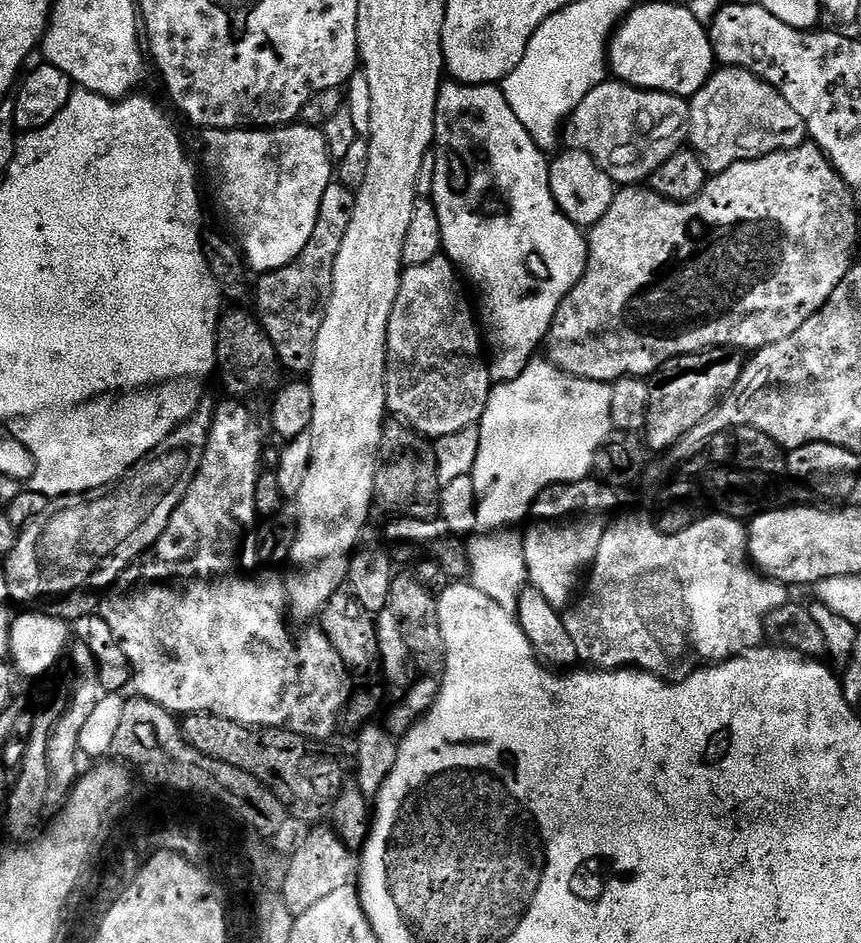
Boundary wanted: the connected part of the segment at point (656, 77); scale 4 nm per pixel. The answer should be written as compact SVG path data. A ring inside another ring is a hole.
M644 4L632 9L612 34L608 67L621 84L691 98L712 77L718 61L709 29L694 18L691 7L680 4Z

